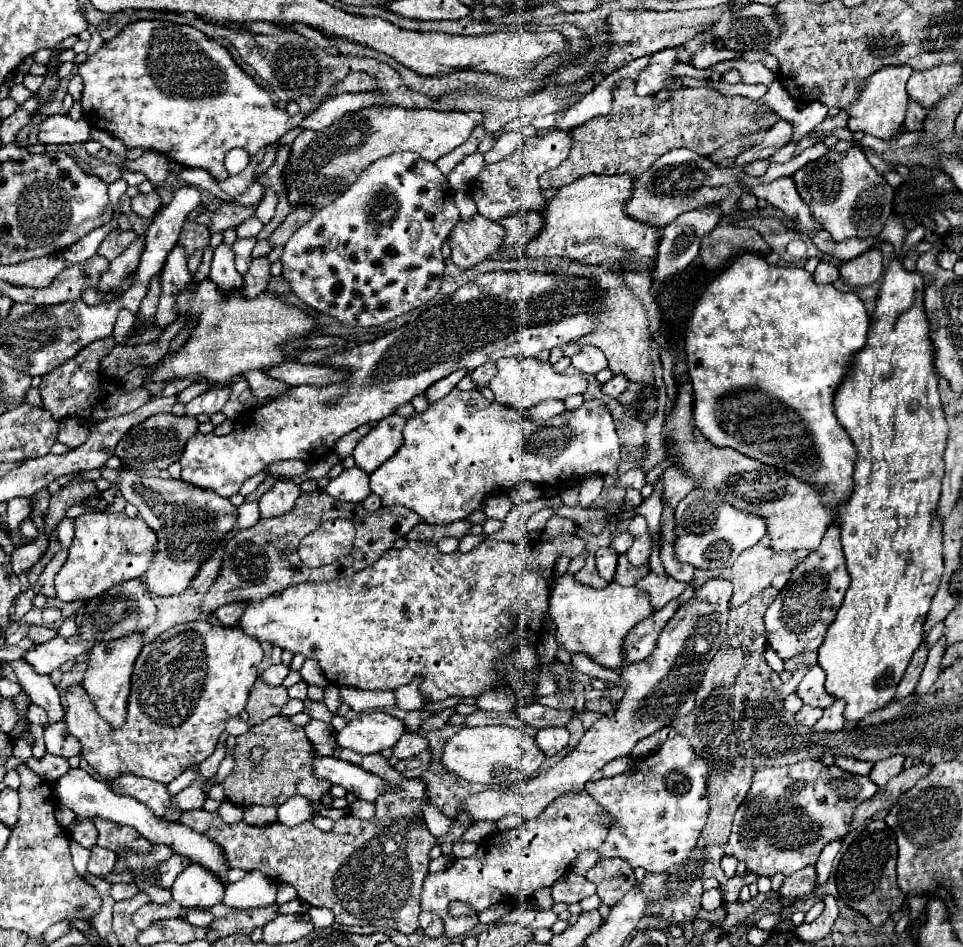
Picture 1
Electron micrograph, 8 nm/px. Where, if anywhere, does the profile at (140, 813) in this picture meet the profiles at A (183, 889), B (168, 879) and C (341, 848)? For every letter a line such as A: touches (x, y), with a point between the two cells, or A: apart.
A: touches (209, 870)
B: touches (182, 855)
C: touches (209, 839)

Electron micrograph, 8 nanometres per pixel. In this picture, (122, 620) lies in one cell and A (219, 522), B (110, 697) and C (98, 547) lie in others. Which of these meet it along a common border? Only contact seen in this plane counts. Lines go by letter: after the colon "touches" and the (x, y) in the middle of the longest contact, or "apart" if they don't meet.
A: touches (144, 584)
B: touches (114, 639)
C: touches (111, 586)

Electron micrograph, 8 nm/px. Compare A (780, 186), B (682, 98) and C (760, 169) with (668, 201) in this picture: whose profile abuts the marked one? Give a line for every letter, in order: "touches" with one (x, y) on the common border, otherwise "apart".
A: touches (783, 213)
B: touches (670, 151)
C: touches (754, 161)

